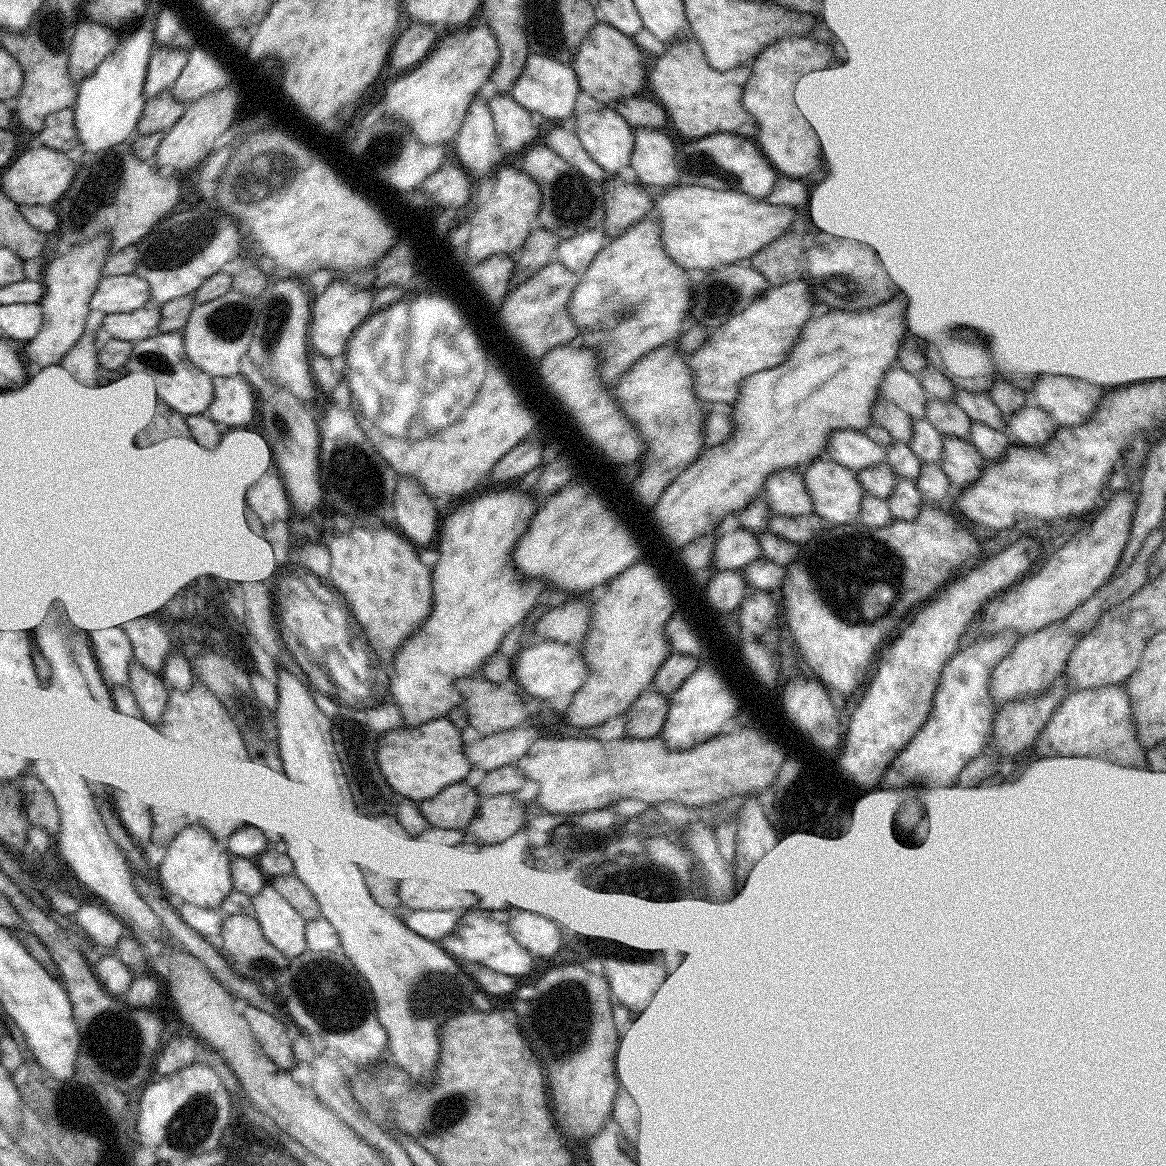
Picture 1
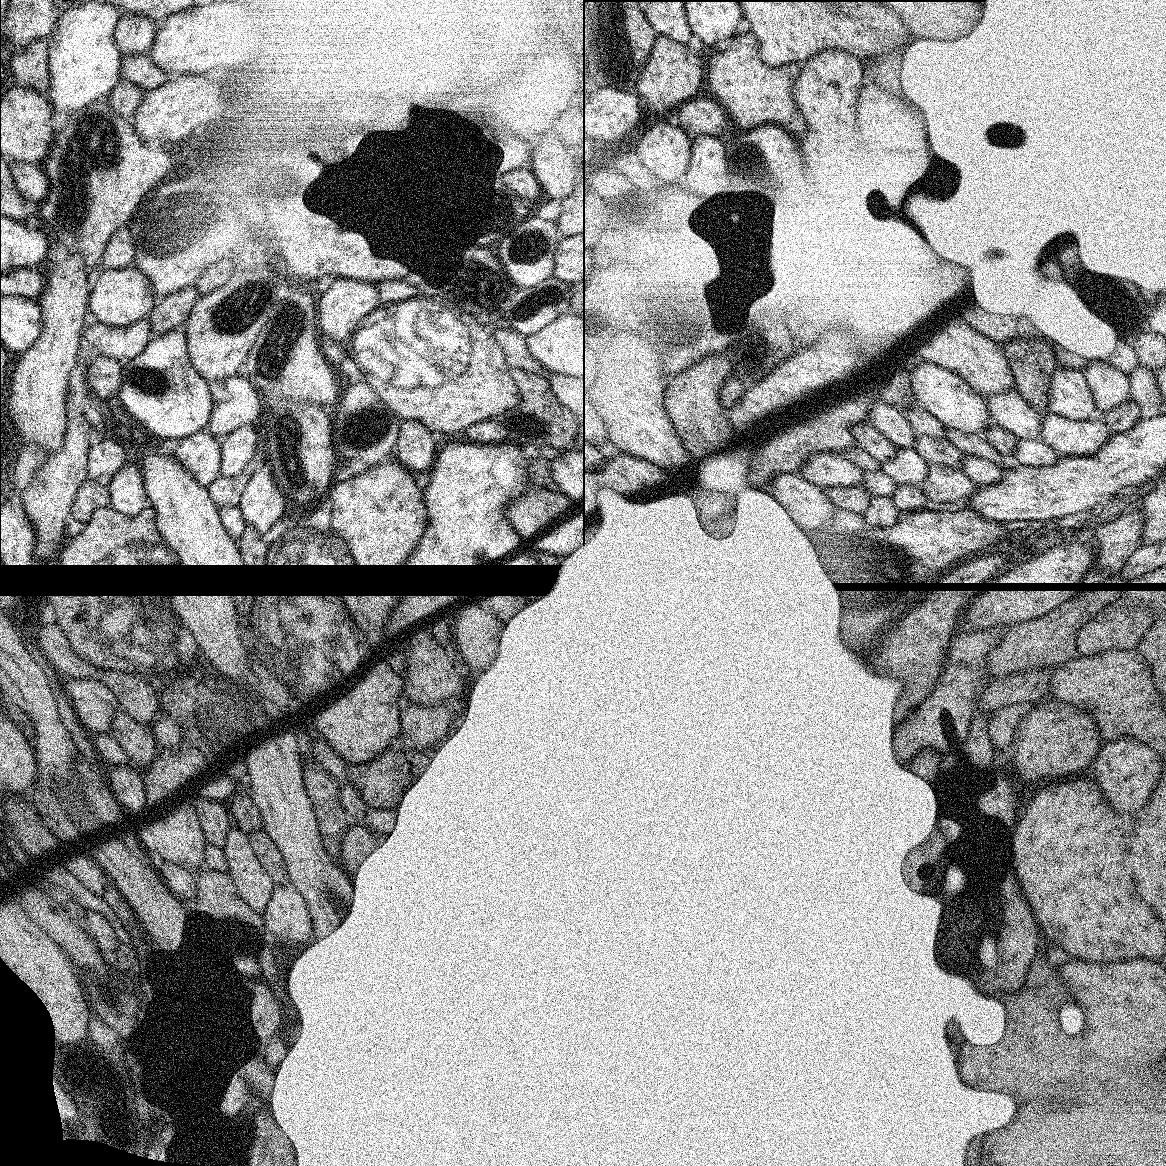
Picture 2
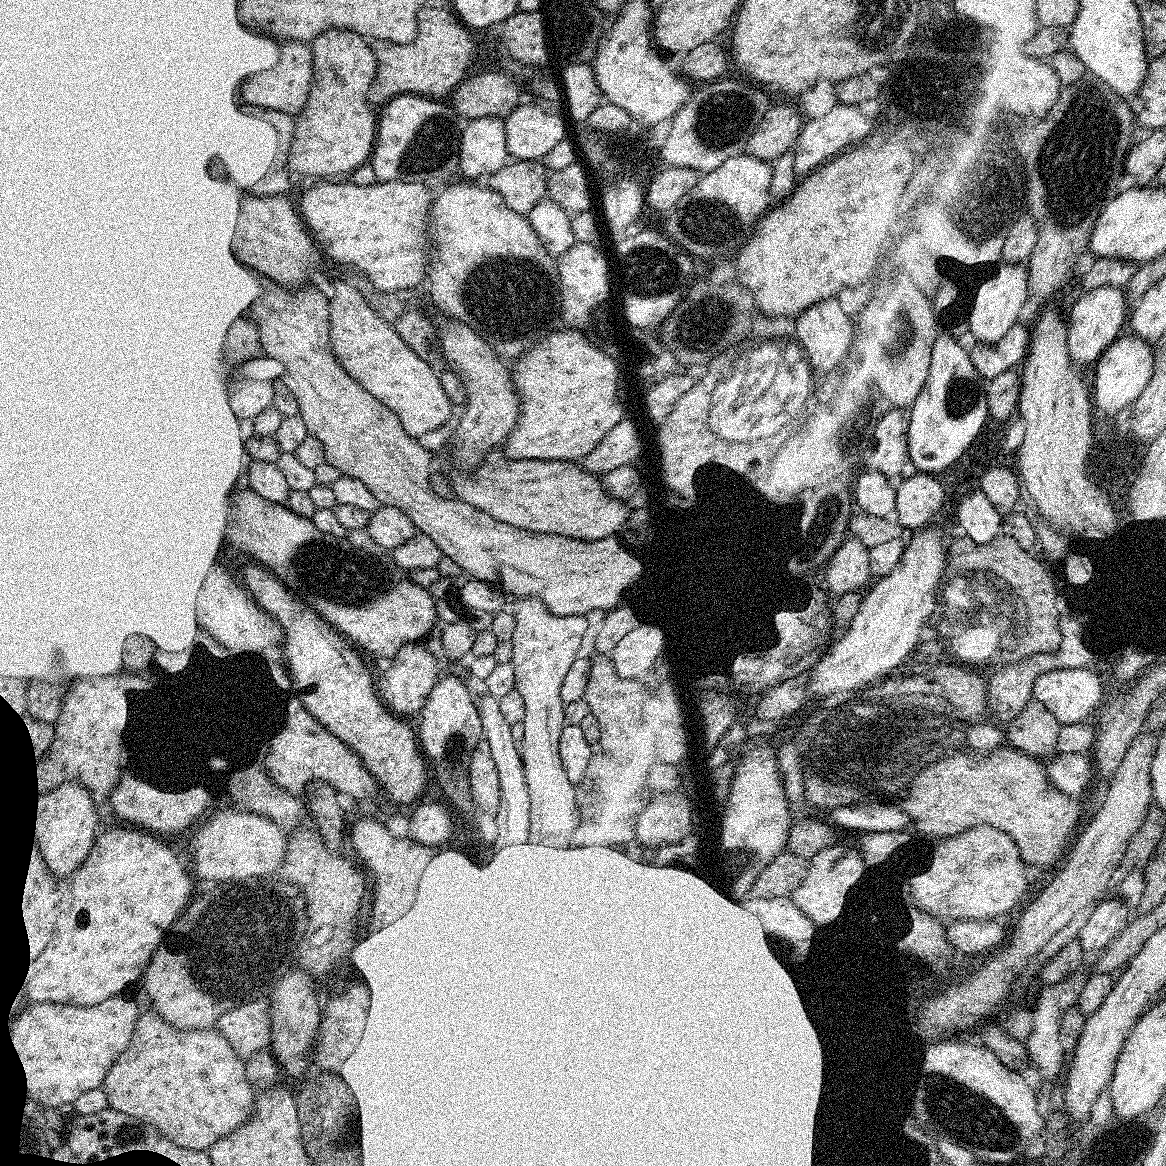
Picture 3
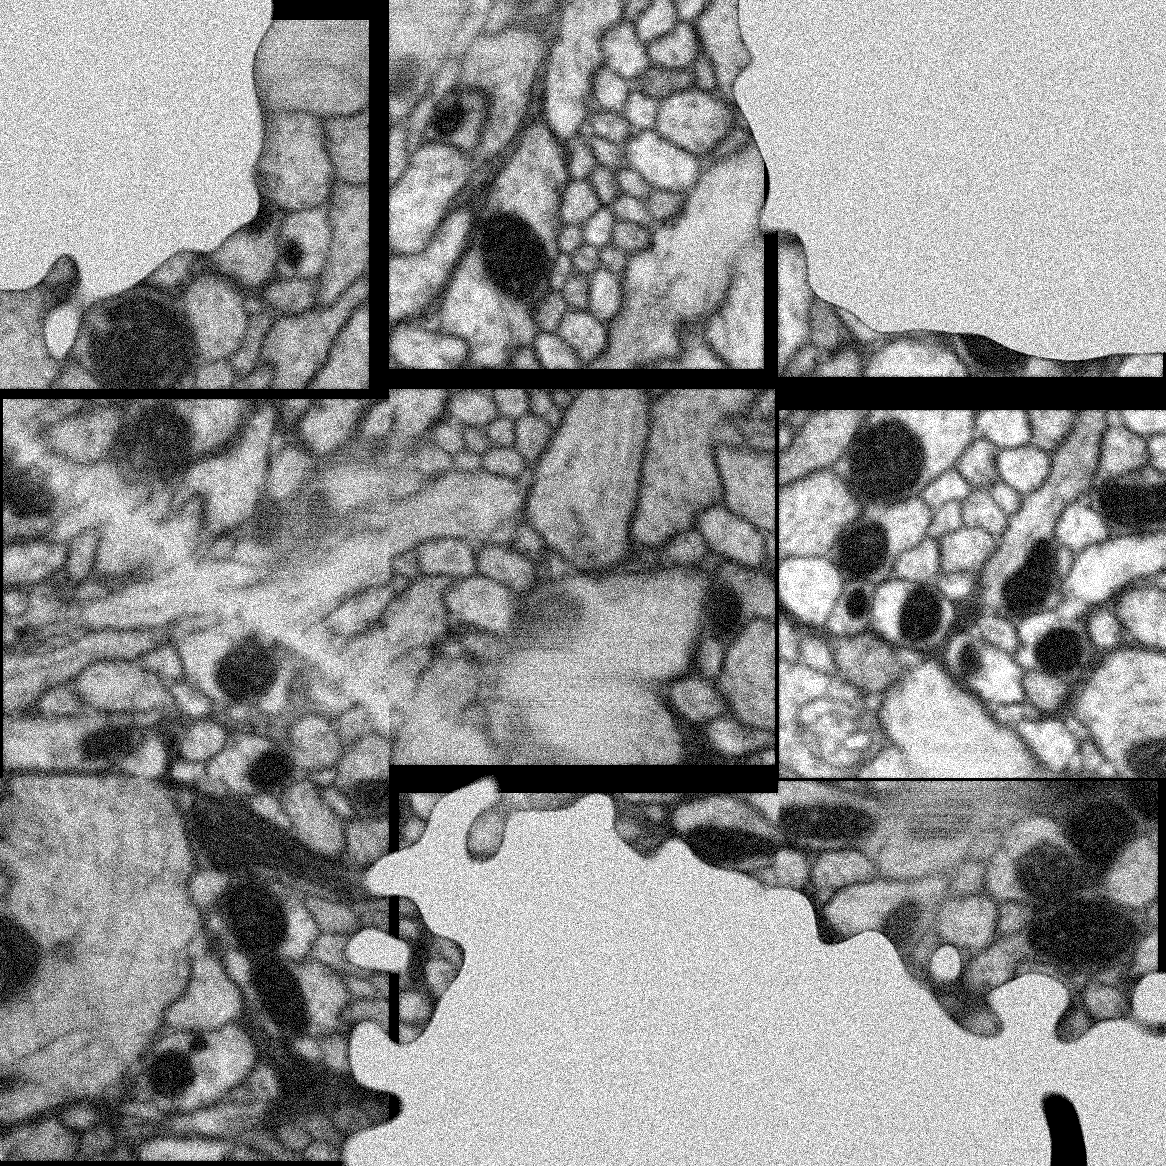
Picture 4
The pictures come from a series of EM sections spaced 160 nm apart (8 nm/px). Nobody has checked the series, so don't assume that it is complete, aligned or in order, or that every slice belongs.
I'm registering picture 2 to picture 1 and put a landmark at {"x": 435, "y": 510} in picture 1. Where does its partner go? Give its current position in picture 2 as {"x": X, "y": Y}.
{"x": 433, "y": 439}

